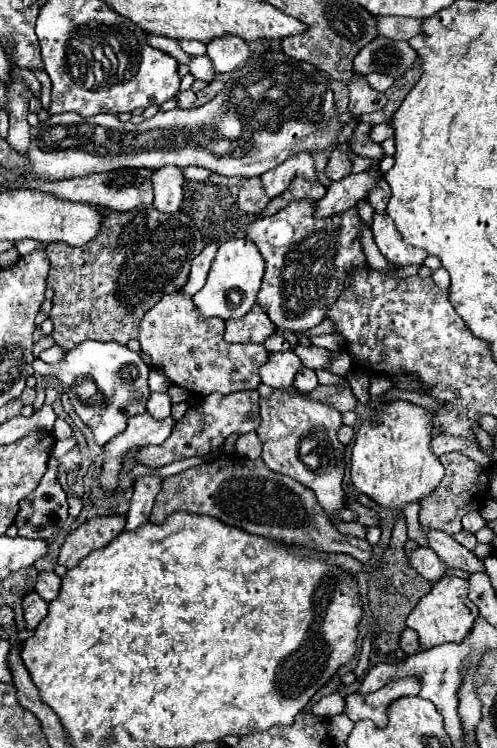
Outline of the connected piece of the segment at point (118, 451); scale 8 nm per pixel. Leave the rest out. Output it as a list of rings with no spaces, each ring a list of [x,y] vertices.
[[[149,412],[131,416],[127,422],[127,430],[103,446],[103,452],[105,452],[103,474],[101,474],[103,488],[115,490],[117,476],[123,462],[121,458],[127,450],[147,446],[147,444],[163,444],[163,440],[171,436],[173,426],[175,426],[175,420],[171,416],[163,420],[155,420]]]

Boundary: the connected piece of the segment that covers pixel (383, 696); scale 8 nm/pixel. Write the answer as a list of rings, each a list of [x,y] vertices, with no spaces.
[[[403,678],[403,680],[393,680],[389,684],[385,684],[381,690],[361,696],[359,692],[353,692],[345,698],[347,706],[345,706],[345,714],[353,720],[373,720],[377,728],[385,728],[387,724],[387,708],[393,700],[401,698],[401,696],[415,696],[419,694],[419,680],[415,678]]]

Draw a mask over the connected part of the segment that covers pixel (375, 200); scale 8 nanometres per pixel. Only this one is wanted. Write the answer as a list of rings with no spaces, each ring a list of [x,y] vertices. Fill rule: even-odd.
[[[379,176],[377,178],[377,182],[375,182],[375,186],[371,188],[371,192],[369,192],[369,202],[373,204],[373,208],[375,208],[375,212],[385,212],[385,206],[387,206],[387,200],[391,198],[391,192],[389,192],[389,184]]]

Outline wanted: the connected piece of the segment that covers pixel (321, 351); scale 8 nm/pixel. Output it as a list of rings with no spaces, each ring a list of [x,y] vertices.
[[[297,344],[293,348],[293,352],[299,356],[299,360],[303,362],[303,366],[307,368],[327,368],[329,364],[329,350],[325,348],[317,348],[317,346],[303,346],[303,344]]]

